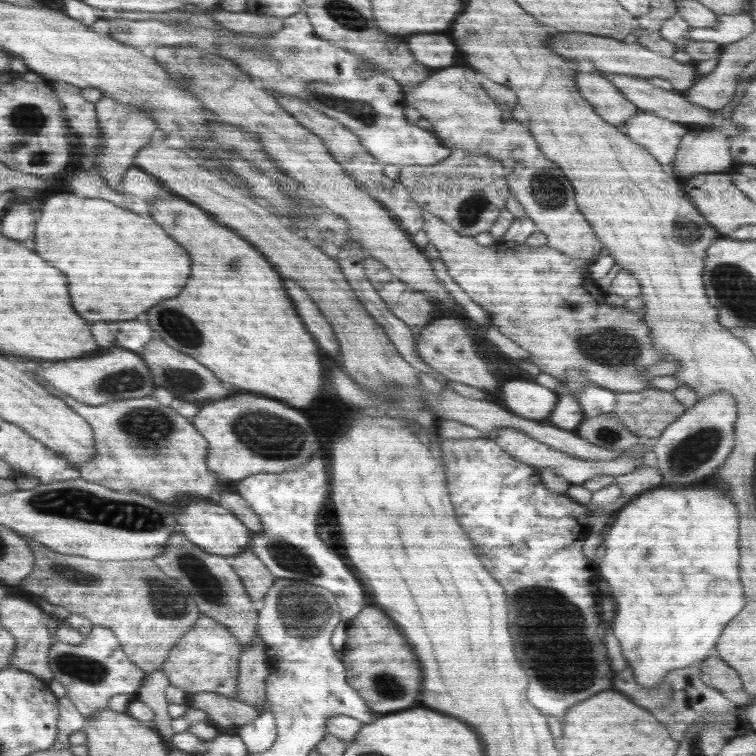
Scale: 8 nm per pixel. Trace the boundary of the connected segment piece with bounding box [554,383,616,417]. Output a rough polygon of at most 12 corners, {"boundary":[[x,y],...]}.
{"boundary":[[564,383],[554,390],[570,393],[581,404],[584,417],[613,412],[616,392],[589,384],[569,392]]}

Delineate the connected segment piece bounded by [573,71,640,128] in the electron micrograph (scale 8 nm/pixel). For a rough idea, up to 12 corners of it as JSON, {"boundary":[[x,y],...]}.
{"boundary":[[578,71],[581,97],[616,128],[640,110],[598,72]]}

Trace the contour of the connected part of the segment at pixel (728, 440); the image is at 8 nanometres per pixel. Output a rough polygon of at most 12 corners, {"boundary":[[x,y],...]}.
{"boundary":[[700,398],[654,442],[660,486],[707,479],[733,451],[737,406]]}

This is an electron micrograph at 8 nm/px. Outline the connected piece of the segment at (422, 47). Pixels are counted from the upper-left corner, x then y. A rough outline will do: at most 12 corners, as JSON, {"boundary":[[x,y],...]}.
{"boundary":[[410,36],[410,50],[432,69],[454,65],[450,38]]}

